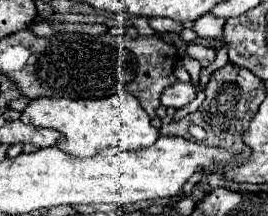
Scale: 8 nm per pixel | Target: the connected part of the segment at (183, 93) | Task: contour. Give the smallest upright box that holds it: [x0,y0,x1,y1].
[161,82,195,108]

